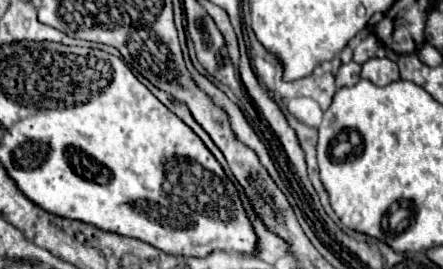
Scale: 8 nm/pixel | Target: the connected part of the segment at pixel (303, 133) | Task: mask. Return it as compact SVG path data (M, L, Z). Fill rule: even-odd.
M284 110L284 116L286 116L288 124L292 126L292 130L296 132L296 136L298 136L298 140L300 140L300 146L302 146L302 150L304 150L304 154L306 154L308 176L310 176L310 180L312 180L312 186L314 186L314 190L318 192L318 198L320 198L320 202L324 204L324 208L330 208L328 194L326 194L326 190L324 190L324 186L322 186L322 182L320 182L320 178L318 178L318 164L316 164L316 140L318 140L318 132L316 132L314 128L308 128L306 124L298 122L298 120L296 120L290 112L286 112L286 110Z

